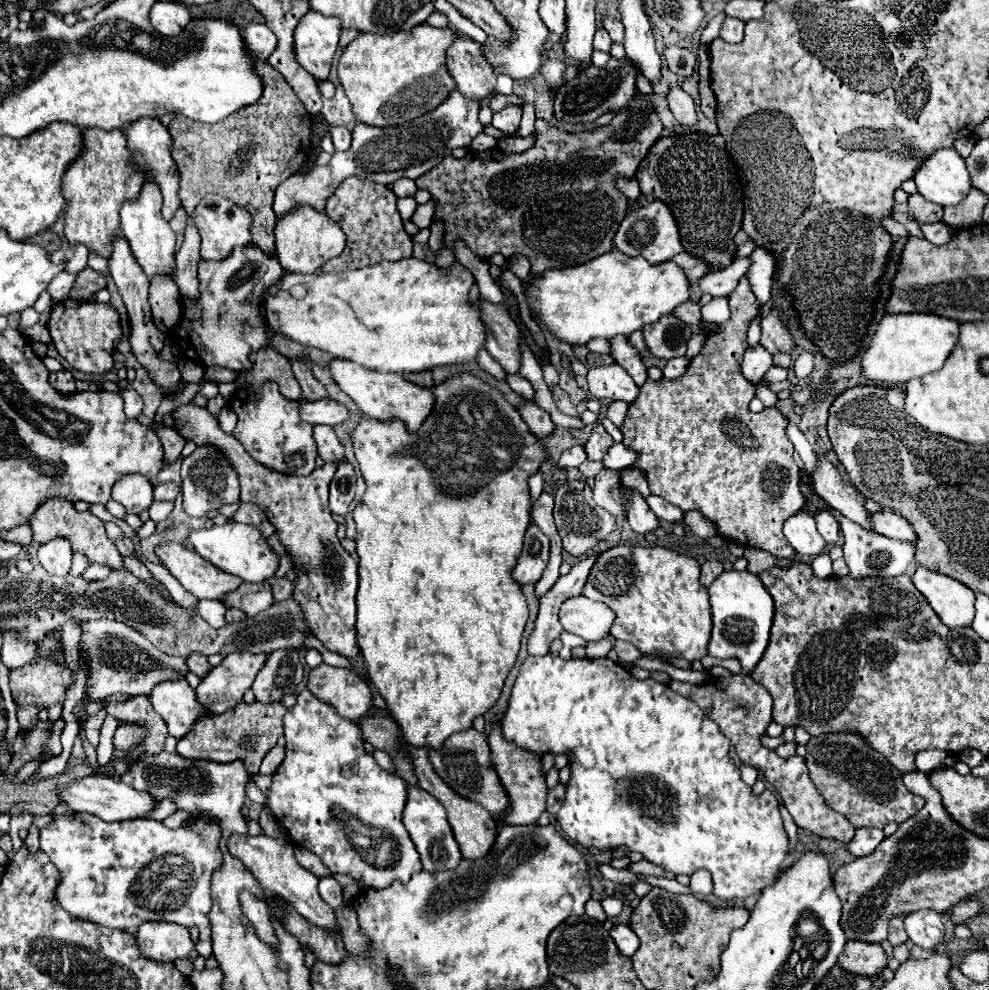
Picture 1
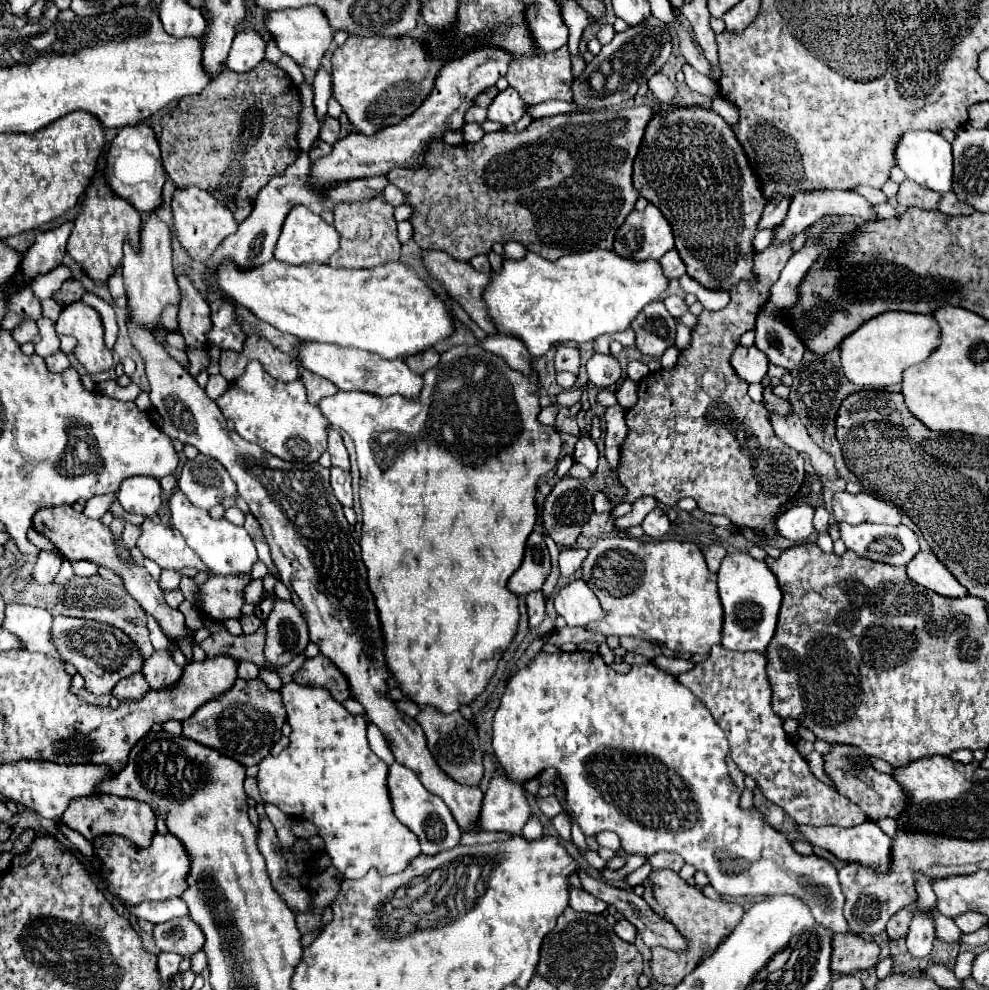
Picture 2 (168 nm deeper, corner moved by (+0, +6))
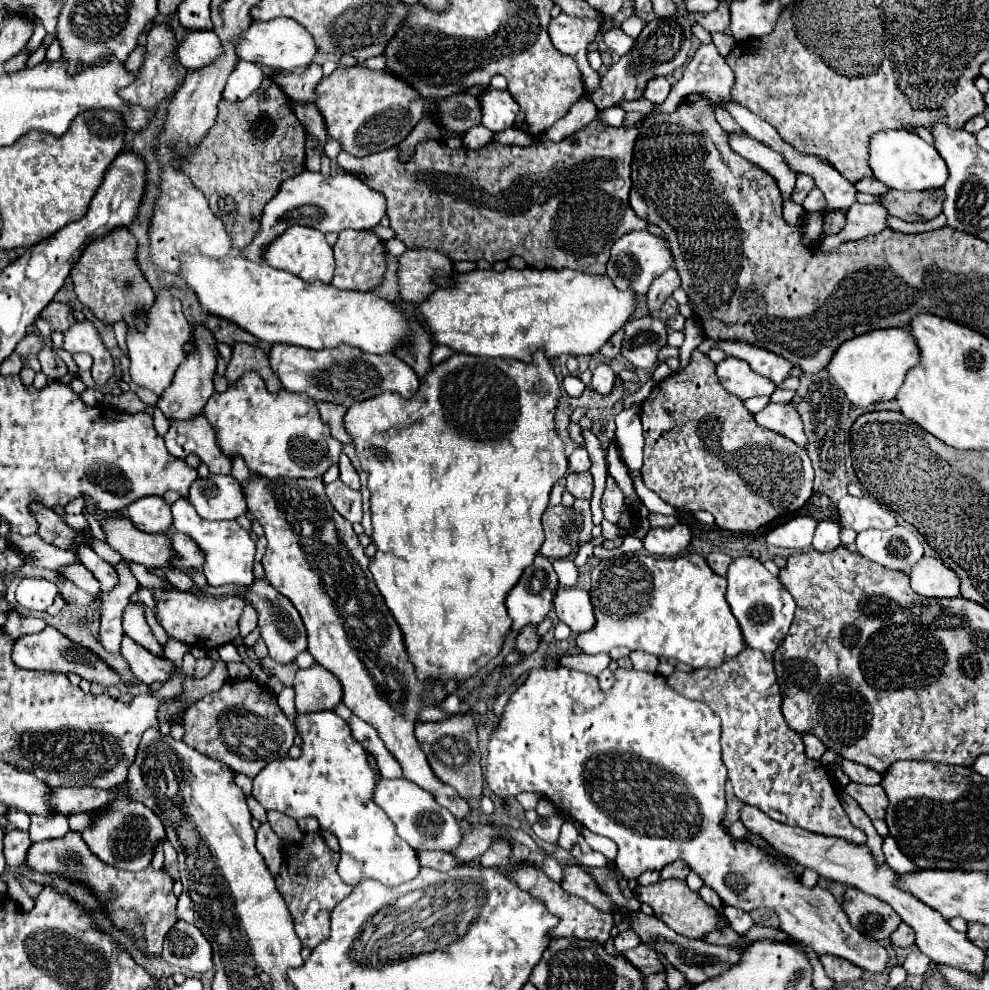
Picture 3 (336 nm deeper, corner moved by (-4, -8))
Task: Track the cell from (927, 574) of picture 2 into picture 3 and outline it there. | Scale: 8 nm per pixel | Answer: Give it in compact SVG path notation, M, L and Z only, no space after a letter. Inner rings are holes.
M922 556L910 570L910 584L916 594L930 598L960 596L960 578L934 556Z

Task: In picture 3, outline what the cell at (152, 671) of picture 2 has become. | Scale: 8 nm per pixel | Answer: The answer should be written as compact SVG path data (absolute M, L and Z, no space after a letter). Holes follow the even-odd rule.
M122 636L120 652L122 652L124 660L130 664L136 678L140 678L144 684L150 684L156 680L166 682L174 674L174 664L170 660L154 656L152 652L148 652L146 648L136 644L128 636Z

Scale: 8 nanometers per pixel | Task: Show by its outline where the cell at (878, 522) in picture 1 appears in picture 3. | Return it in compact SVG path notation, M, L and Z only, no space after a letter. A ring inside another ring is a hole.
M842 496L838 500L838 512L840 512L840 524L844 528L852 528L856 532L868 530L868 528L878 528L886 530L898 524L896 514L876 502L872 496Z

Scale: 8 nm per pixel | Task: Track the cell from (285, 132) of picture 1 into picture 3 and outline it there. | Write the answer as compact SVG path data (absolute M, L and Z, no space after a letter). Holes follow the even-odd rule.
M266 78L246 100L220 102L216 124L200 148L188 156L182 170L204 192L210 210L224 222L234 250L242 250L254 240L264 204L276 196L280 184L304 172L304 144L306 130L274 80Z

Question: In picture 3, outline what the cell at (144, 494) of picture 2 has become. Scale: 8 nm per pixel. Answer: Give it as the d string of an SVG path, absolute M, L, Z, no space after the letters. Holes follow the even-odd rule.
M146 496L144 500L136 500L136 504L128 506L128 518L136 528L144 532L166 532L172 526L170 506L160 496Z

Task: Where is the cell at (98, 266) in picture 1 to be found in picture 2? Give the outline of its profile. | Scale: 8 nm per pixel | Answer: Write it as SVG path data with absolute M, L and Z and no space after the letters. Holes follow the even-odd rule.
M116 268L116 274L112 278L108 278L108 288L112 292L114 302L120 308L124 308L126 306L126 298L124 298L124 280L122 280L122 274L120 274L120 268Z

